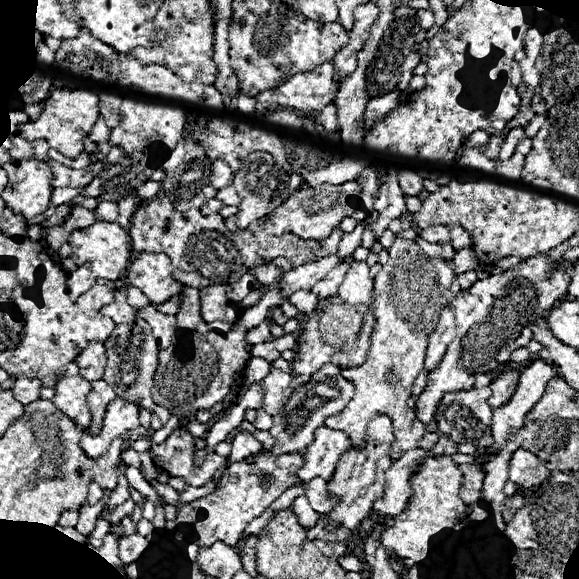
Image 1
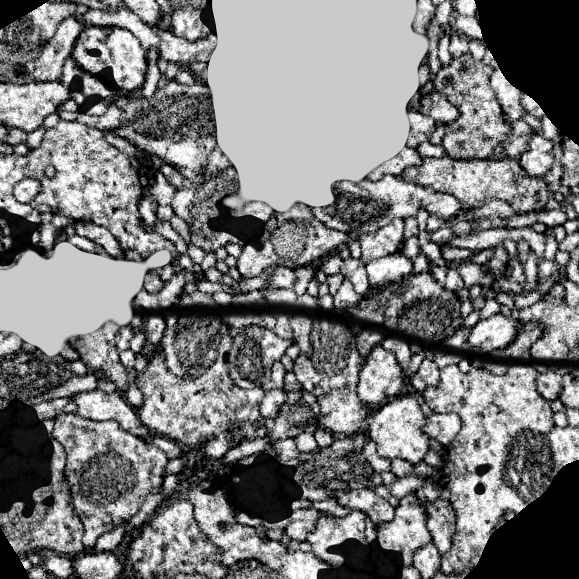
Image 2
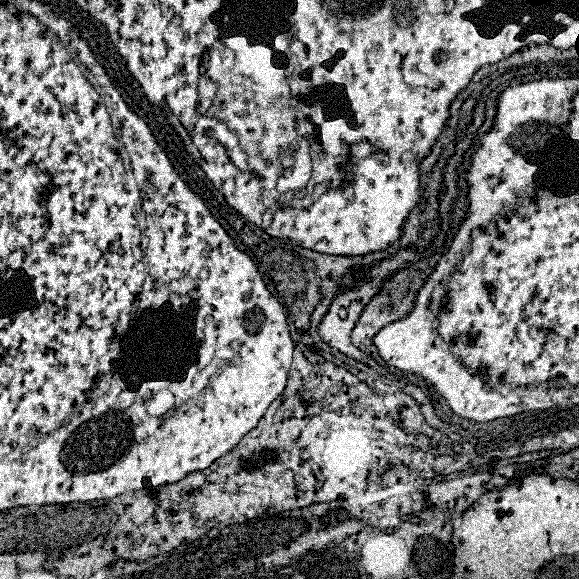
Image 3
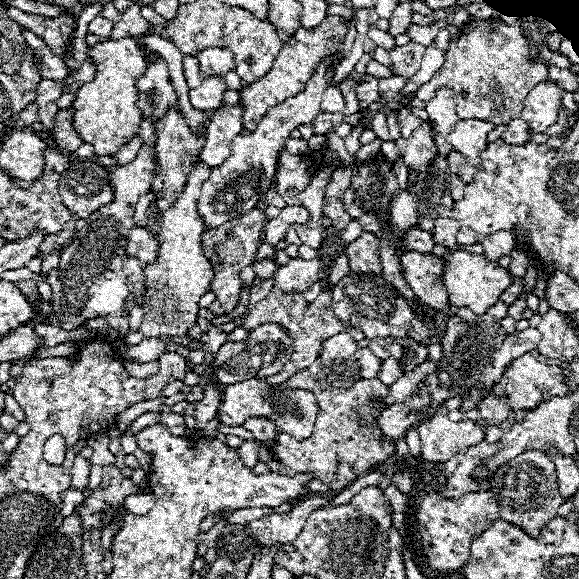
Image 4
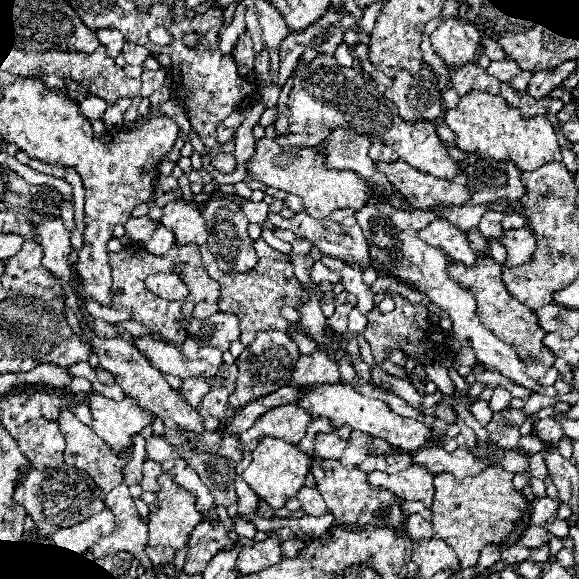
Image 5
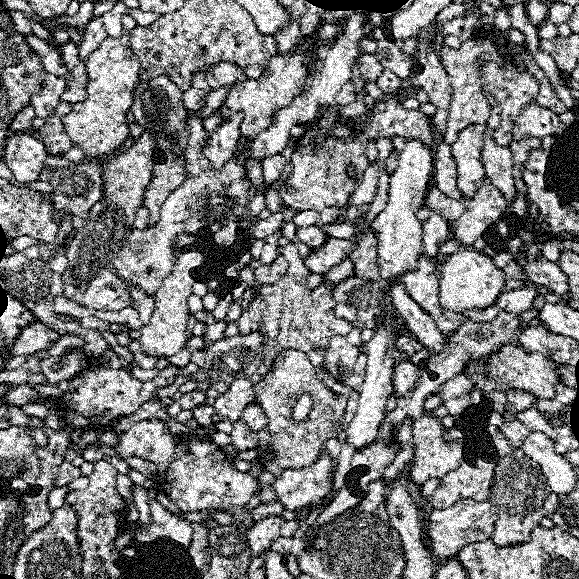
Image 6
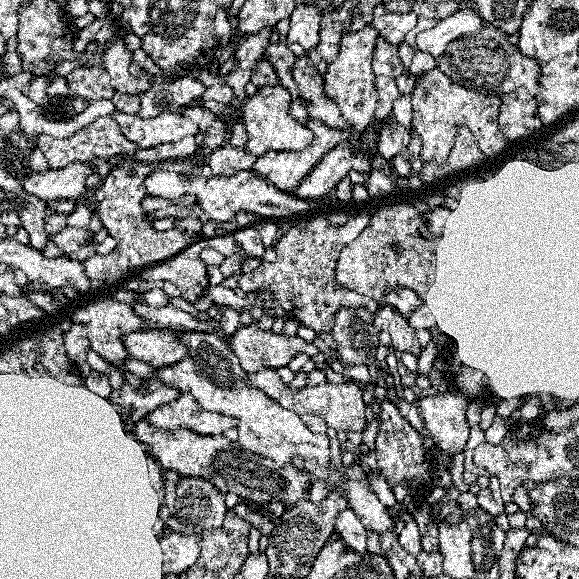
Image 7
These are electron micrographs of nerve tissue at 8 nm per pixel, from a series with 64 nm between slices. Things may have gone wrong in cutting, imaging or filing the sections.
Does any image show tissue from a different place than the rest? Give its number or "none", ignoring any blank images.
3

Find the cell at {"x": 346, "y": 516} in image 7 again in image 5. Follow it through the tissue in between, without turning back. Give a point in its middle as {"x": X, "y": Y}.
{"x": 274, "y": 28}

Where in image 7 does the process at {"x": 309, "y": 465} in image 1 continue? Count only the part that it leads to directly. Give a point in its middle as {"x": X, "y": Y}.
{"x": 158, "y": 348}

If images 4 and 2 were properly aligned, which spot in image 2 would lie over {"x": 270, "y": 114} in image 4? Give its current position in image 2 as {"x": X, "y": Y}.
{"x": 426, "y": 187}

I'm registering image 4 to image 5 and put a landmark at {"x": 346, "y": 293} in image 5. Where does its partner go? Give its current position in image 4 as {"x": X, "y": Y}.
{"x": 286, "y": 233}

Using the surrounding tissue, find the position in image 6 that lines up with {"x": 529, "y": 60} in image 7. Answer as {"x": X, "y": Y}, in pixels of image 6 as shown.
{"x": 521, "y": 537}

